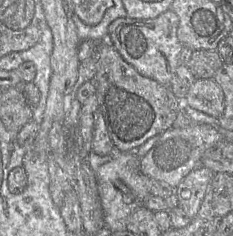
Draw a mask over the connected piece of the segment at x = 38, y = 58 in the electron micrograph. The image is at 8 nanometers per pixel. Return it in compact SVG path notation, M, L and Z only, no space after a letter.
M46 27L38 40L31 48L21 51L23 61L34 64L36 75L33 83L40 91L40 100L33 108L33 117L42 116L45 110L51 77L50 57L53 50L53 37L49 27Z

